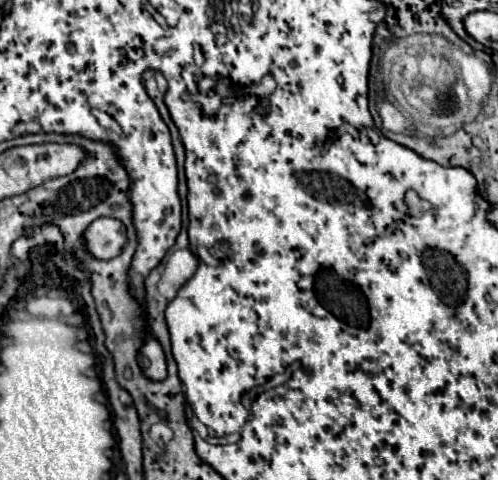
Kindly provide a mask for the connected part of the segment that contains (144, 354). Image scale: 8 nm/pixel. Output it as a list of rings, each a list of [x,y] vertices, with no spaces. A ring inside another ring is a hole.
[[[151,336],[147,344],[139,350],[139,364],[143,368],[143,376],[149,380],[165,380],[167,378],[167,366],[165,366],[165,354],[161,344]]]

